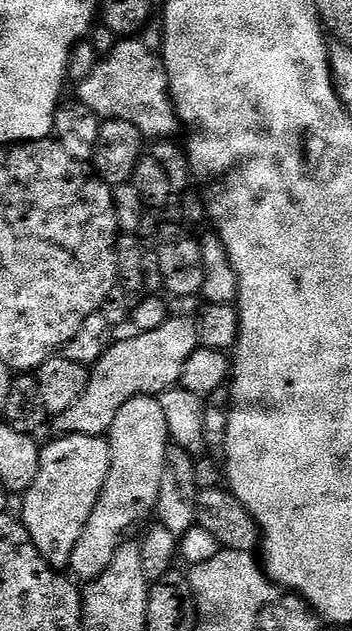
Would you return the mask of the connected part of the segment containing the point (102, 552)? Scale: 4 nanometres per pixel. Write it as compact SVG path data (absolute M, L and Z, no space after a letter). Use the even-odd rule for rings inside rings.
M140 394L127 400L127 404L119 408L119 416L115 416L115 424L111 424L107 437L111 452L109 474L68 564L68 569L73 570L72 577L85 584L107 572L122 541L132 535L129 533L148 514L150 517L156 511L163 464L171 445L160 397Z

